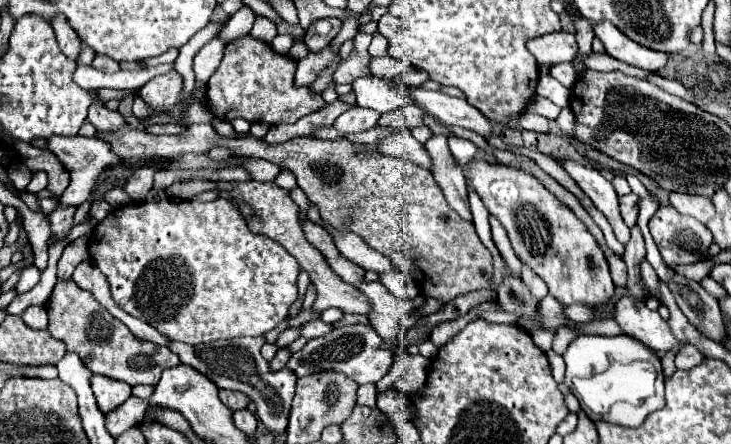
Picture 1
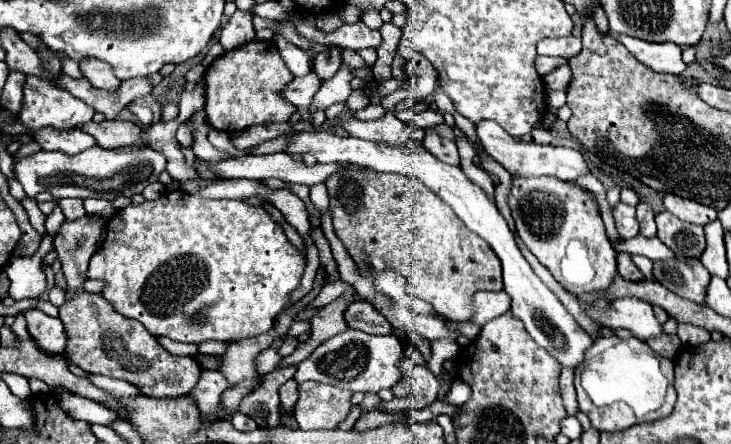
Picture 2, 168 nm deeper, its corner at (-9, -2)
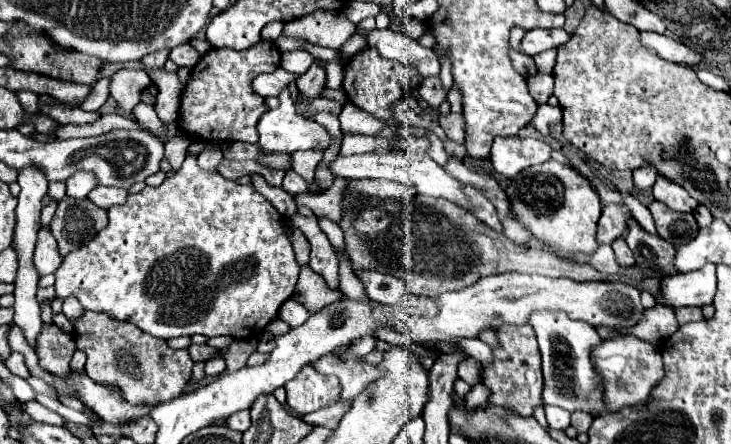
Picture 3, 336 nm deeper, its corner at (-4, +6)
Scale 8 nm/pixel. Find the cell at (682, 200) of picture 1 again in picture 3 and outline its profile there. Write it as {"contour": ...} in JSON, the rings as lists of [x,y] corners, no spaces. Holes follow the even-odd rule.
{"contour":[[[661,175],[657,177],[657,181],[653,185],[653,197],[657,201],[665,203],[667,207],[671,207],[673,211],[691,213],[697,207],[697,201],[685,189],[681,189],[673,181],[665,181],[665,177],[661,177]]]}

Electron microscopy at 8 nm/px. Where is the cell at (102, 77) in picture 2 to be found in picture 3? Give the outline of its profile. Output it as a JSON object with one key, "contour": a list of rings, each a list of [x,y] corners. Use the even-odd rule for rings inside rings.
{"contour":[[[121,69],[111,77],[111,95],[117,99],[119,107],[127,113],[133,113],[135,105],[139,103],[141,91],[151,83],[151,78],[145,71],[131,71]]]}

